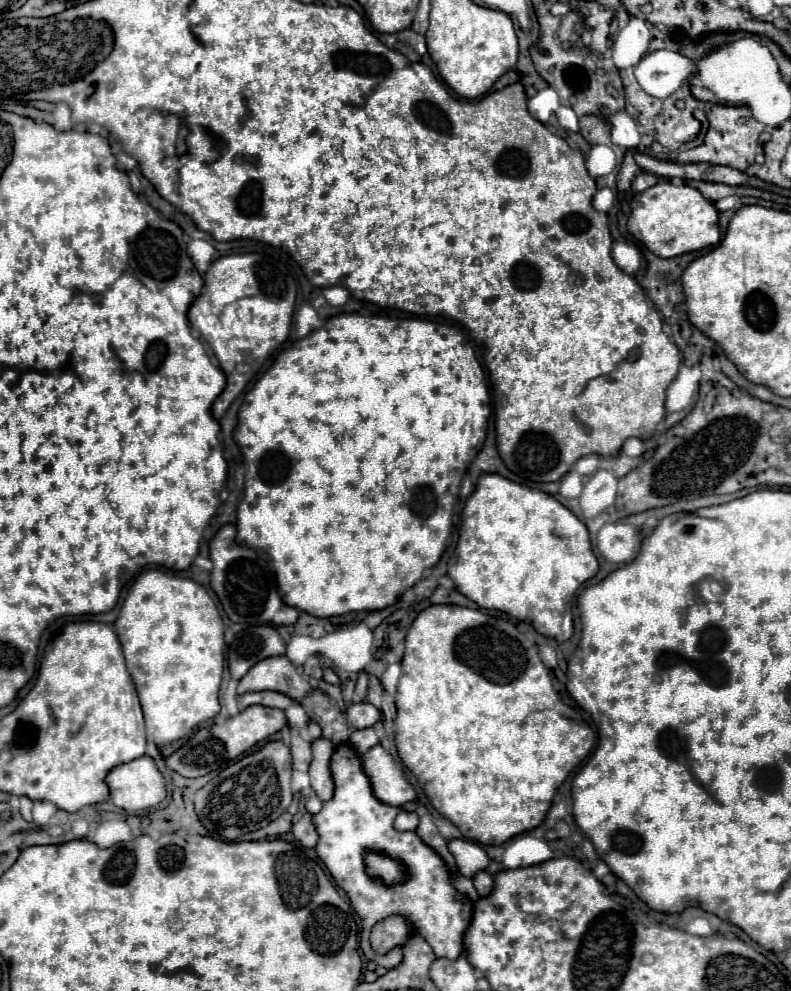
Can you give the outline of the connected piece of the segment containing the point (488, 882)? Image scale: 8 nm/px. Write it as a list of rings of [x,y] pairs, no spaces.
[[[484,870],[478,872],[474,876],[474,886],[476,886],[476,890],[478,890],[480,896],[488,896],[488,892],[492,888],[492,876],[488,872],[484,872]]]

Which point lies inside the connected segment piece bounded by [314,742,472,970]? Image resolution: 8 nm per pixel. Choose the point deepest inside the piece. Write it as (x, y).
(353, 820)

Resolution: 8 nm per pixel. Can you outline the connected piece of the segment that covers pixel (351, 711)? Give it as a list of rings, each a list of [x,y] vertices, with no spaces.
[[[360,702],[360,704],[352,704],[346,710],[346,720],[350,724],[350,728],[354,730],[362,730],[362,728],[370,728],[380,720],[380,712],[378,708],[374,708],[368,702]]]

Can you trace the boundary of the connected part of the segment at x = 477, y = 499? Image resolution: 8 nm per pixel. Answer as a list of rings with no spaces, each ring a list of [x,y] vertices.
[[[484,474],[478,478],[478,484],[474,488],[474,492],[470,494],[470,498],[466,500],[466,506],[462,510],[462,526],[460,526],[460,538],[458,538],[458,546],[456,546],[456,552],[454,556],[448,560],[448,576],[454,580],[456,584],[456,590],[460,594],[464,594],[466,598],[470,598],[472,602],[476,602],[480,608],[490,608],[490,610],[500,610],[500,612],[506,612],[522,622],[528,622],[532,624],[540,634],[548,636],[548,638],[554,638],[558,642],[564,642],[572,636],[574,632],[574,624],[572,624],[572,602],[574,602],[574,596],[578,592],[578,588],[594,578],[598,572],[598,560],[592,552],[592,546],[590,546],[590,536],[588,536],[588,530],[586,526],[568,510],[564,508],[556,498],[552,498],[550,494],[546,492],[536,492],[536,490],[530,490],[522,484],[516,484],[500,474]]]

